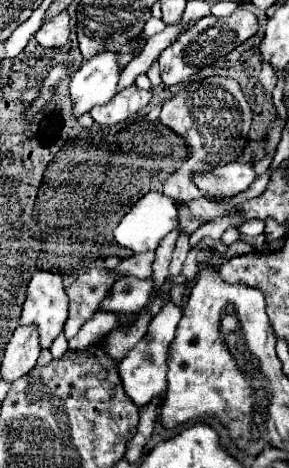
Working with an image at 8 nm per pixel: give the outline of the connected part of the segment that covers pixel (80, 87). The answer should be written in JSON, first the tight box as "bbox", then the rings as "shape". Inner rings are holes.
{"bbox":[68,53,120,117],"shape":[[[100,53],[84,61],[68,85],[74,117],[90,113],[96,105],[108,103],[110,97],[116,95],[120,71],[116,53]]]}

